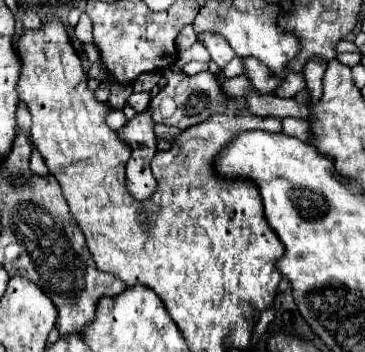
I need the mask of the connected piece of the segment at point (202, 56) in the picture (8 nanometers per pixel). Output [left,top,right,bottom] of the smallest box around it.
[180,42,210,64]

